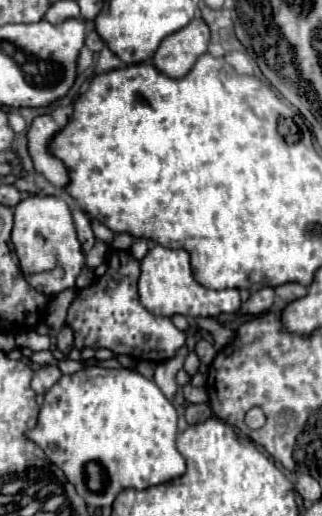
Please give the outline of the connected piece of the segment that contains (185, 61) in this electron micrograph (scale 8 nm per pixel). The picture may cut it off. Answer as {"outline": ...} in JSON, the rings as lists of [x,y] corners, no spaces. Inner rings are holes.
{"outline":[[[192,19],[184,29],[166,37],[156,55],[154,67],[168,77],[184,77],[194,61],[206,53],[210,43],[210,29],[204,19]]]}

